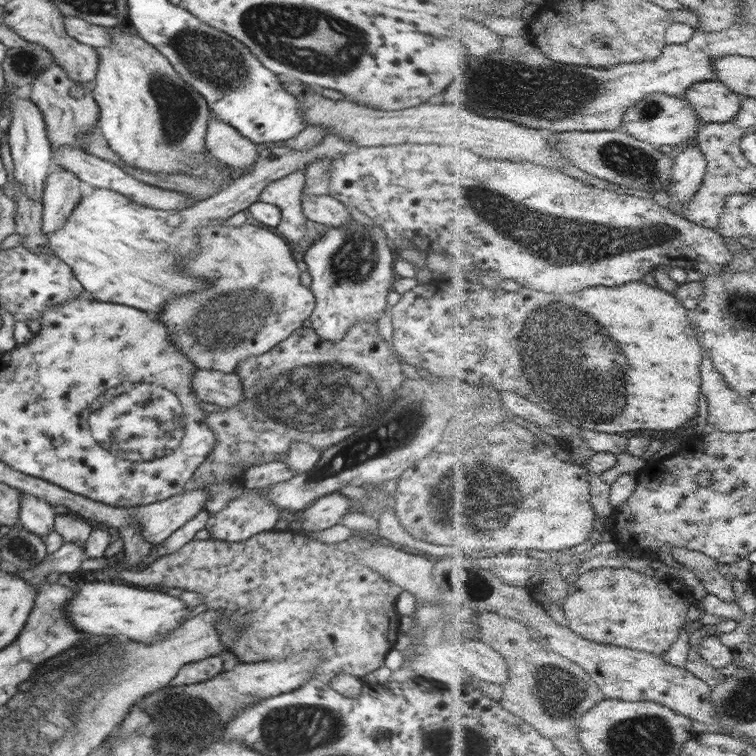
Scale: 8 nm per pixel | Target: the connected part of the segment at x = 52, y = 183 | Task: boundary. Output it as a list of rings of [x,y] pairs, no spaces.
[[[52,170],[46,178],[42,208],[42,231],[52,234],[62,230],[70,212],[78,206],[82,196],[79,190],[80,180],[72,172]]]

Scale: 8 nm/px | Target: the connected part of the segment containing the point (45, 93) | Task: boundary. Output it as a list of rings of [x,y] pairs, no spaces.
[[[56,64],[40,69],[31,84],[30,100],[42,111],[46,134],[53,150],[72,145],[86,151],[86,144],[76,137],[86,134],[94,124],[97,124],[96,120],[99,118],[100,109],[91,94],[91,83],[87,86],[87,93],[82,98],[75,98],[70,94],[70,87],[74,84],[76,82],[68,78],[64,70]]]

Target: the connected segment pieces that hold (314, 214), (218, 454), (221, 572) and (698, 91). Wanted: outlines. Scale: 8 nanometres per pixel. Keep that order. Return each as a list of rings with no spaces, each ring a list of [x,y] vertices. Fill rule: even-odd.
[[[331,195],[301,197],[303,214],[308,221],[320,227],[342,228],[352,219],[347,207]]]
[[[358,321],[346,331],[342,340],[336,342],[321,339],[312,327],[301,326],[268,352],[249,356],[234,370],[241,377],[241,402],[205,416],[205,423],[215,434],[216,446],[198,465],[191,478],[203,480],[207,486],[222,481],[239,482],[239,468],[242,477],[250,466],[285,460],[293,442],[326,450],[352,436],[362,424],[376,419],[382,413],[382,408],[386,408],[392,400],[392,392],[404,384],[404,372],[400,370],[398,359],[395,356],[392,358],[391,349],[391,345],[378,333],[376,322]]]
[[[291,530],[260,532],[250,537],[248,540],[241,540],[237,543],[229,543],[227,540],[218,540],[216,538],[207,540],[192,539],[179,551],[161,556],[144,570],[124,568],[123,570],[118,570],[116,576],[122,578],[122,580],[126,580],[126,582],[132,582],[135,586],[136,584],[138,584],[138,586],[158,585],[163,589],[167,587],[174,592],[194,591],[202,597],[203,603],[208,605],[210,611],[222,609],[225,614],[221,617],[221,621],[217,623],[216,630],[221,634],[220,642],[222,643],[224,652],[234,654],[234,656],[238,658],[239,663],[286,660],[291,654],[302,654],[302,652],[306,652],[306,650],[316,650],[316,652],[320,654],[320,663],[318,663],[318,667],[312,671],[310,679],[321,678],[325,682],[330,682],[335,674],[344,673],[362,678],[364,675],[368,675],[370,672],[385,666],[385,657],[388,652],[393,649],[400,633],[399,622],[401,616],[397,613],[395,602],[397,594],[404,591],[403,588],[396,587],[392,582],[379,574],[379,572],[367,566],[362,566],[357,562],[359,552],[370,545],[373,545],[373,543],[354,536],[340,543],[328,544],[314,539],[312,536],[304,535],[302,532],[292,532]]]
[[[720,79],[692,85],[686,97],[698,111],[702,125],[734,121],[743,110],[744,97]]]

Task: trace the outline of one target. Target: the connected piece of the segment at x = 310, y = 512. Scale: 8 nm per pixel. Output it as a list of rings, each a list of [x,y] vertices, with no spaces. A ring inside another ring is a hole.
[[[330,493],[316,499],[312,506],[308,506],[298,521],[302,522],[307,531],[318,532],[342,523],[342,519],[353,508],[350,499],[340,493]]]

